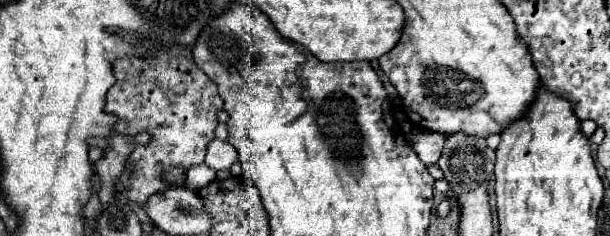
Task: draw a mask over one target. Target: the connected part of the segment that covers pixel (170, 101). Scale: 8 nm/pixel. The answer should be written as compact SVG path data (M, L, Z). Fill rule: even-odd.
M157 52L157 60L153 60L153 64L149 64L147 60L137 60L137 58L119 58L115 62L113 72L117 82L107 92L105 110L109 114L119 116L117 132L127 136L137 136L141 132L149 134L149 142L137 144L135 150L129 154L123 176L117 182L117 190L127 200L133 200L139 206L143 206L153 194L163 192L167 188L179 188L177 184L167 184L167 180L163 178L165 170L179 168L187 172L195 164L203 164L207 146L215 138L217 114L223 110L223 100L217 94L217 86L209 80L209 76L205 76L205 72L199 70L191 52Z

